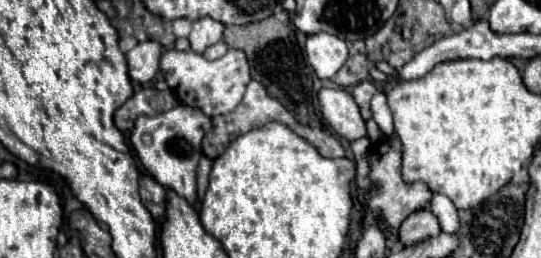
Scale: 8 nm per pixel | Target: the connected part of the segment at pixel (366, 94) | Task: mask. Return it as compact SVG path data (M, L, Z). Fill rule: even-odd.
M370 81L358 83L358 85L354 87L354 91L352 91L352 97L354 97L354 101L358 103L364 121L368 121L368 119L372 117L372 111L370 111L370 99L372 99L372 95L374 95L376 91L378 91L378 89L376 89Z

